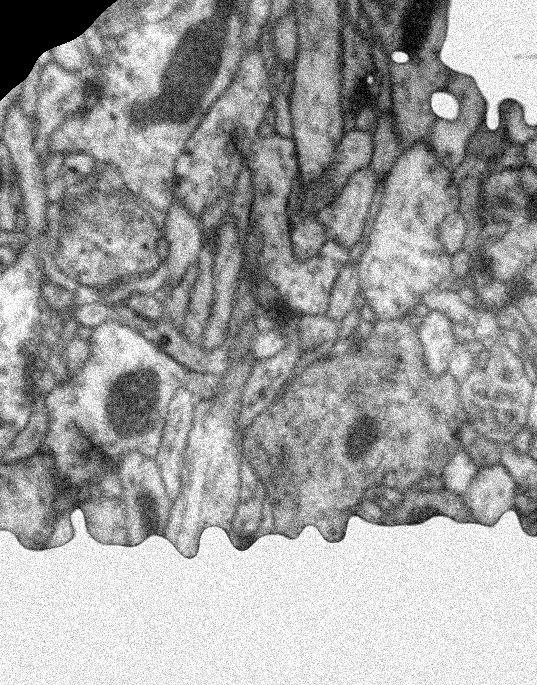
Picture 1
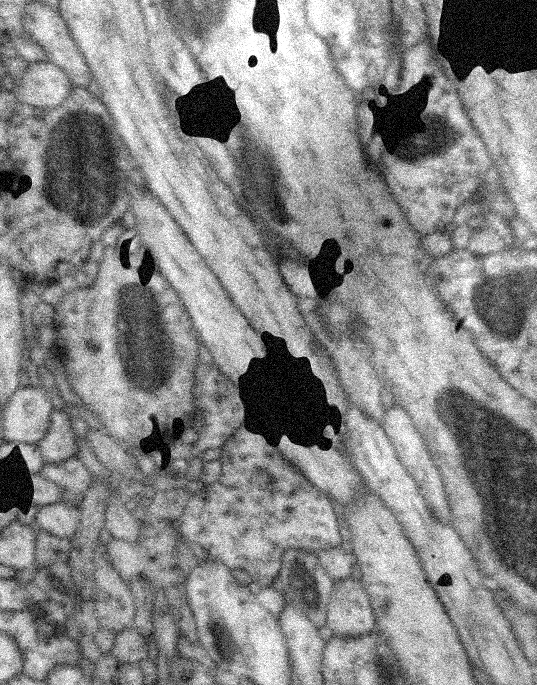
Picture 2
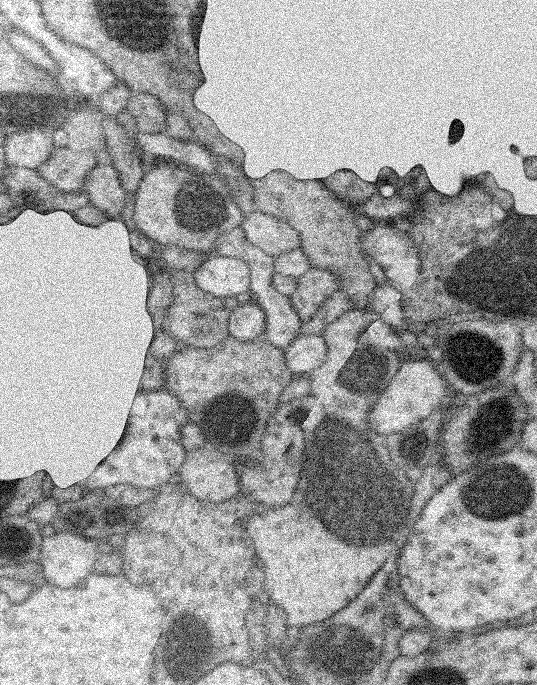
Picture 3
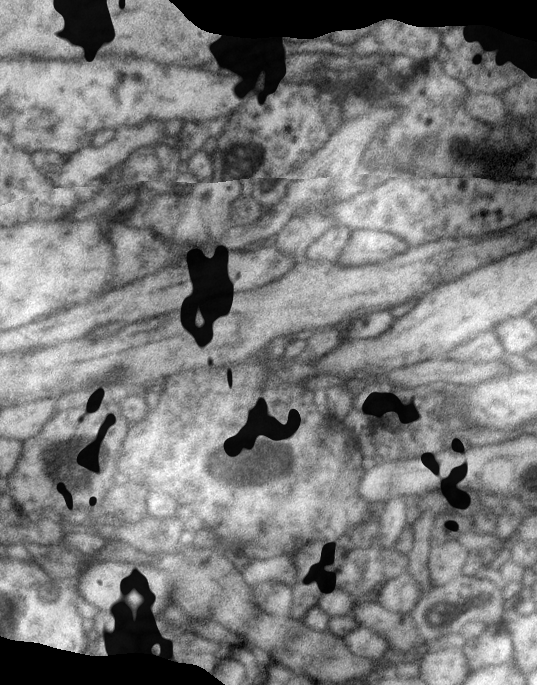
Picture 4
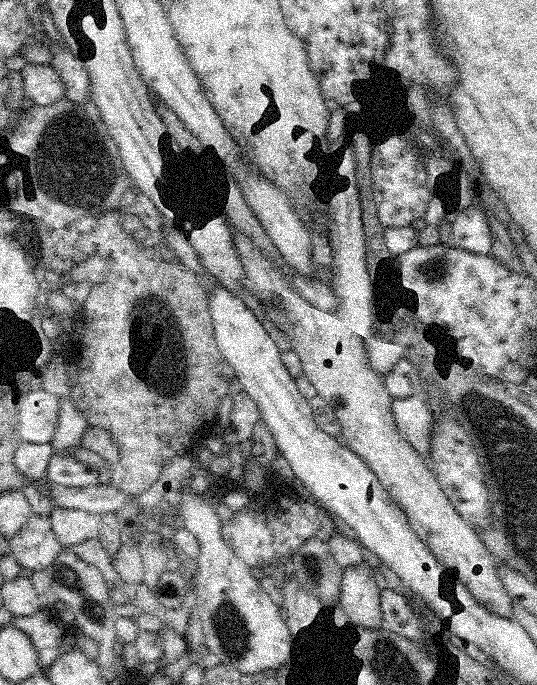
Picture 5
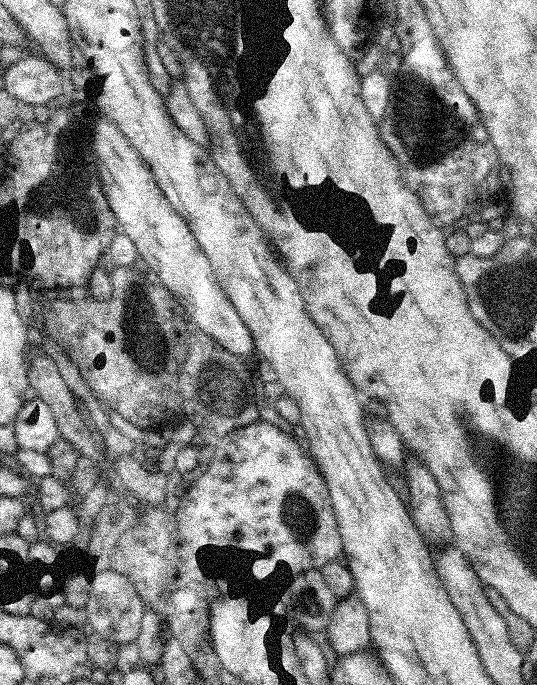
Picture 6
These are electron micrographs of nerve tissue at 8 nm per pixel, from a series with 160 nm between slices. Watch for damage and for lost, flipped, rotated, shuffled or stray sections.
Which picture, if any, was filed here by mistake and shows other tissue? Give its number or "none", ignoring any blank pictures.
3

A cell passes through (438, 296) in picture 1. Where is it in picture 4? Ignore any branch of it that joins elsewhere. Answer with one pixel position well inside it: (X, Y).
(393, 520)

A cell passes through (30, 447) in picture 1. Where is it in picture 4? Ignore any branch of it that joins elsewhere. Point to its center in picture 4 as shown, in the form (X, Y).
(71, 175)

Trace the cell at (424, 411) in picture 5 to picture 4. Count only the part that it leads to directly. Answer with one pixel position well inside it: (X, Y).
(367, 245)

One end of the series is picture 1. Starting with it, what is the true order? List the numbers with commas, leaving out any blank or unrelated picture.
1, 4, 5, 2, 6

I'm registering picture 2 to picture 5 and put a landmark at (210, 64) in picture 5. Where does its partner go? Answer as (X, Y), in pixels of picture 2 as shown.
(227, 70)

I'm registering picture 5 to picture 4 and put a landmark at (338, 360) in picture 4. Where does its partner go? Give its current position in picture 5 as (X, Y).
(281, 402)

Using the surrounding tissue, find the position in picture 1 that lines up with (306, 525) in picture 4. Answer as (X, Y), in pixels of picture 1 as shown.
(441, 409)

